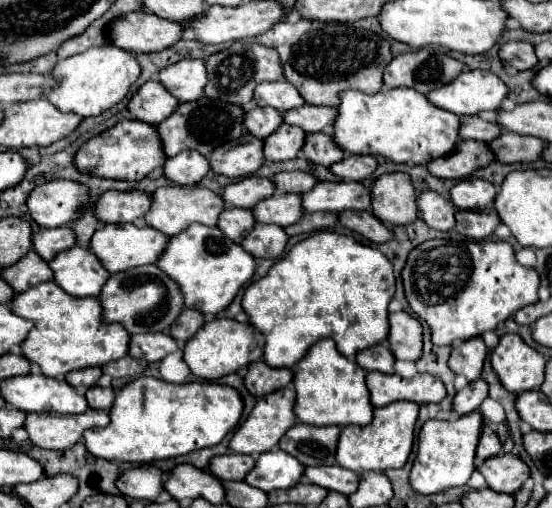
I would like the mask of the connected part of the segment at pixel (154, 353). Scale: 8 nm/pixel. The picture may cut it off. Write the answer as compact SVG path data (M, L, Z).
M139 333L139 335L131 335L131 343L129 343L129 355L143 359L147 363L161 361L177 349L179 343L169 333Z

